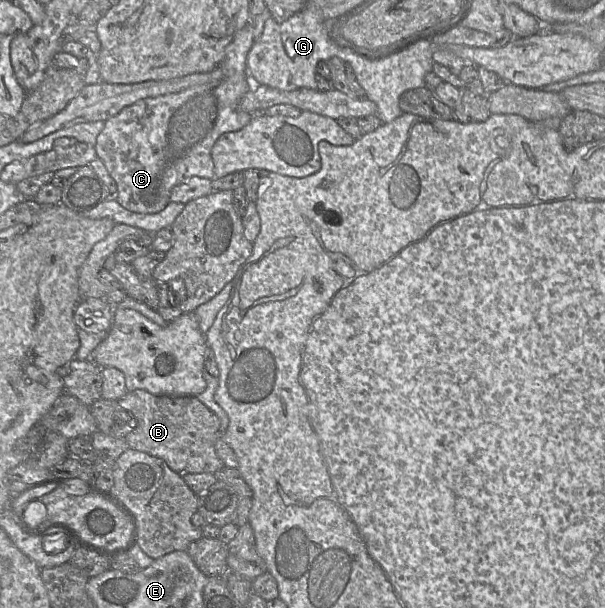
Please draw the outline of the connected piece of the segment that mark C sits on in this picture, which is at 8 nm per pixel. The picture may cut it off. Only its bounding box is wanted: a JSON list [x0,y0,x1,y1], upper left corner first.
[95,22,254,213]

